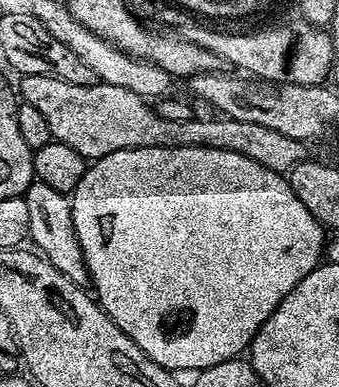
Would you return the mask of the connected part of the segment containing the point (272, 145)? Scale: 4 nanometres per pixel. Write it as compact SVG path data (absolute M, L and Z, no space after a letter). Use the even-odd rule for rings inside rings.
M29 75L20 80L17 93L29 106L37 107L37 111L49 123L49 131L54 140L65 143L65 147L73 147L82 157L98 159L113 151L125 151L137 147L213 147L223 151L237 151L237 155L245 155L245 159L253 159L253 163L261 163L261 167L269 167L269 171L290 174L293 167L300 165L308 156L308 146L297 139L289 139L289 135L281 135L281 131L273 131L273 127L261 127L261 123L245 123L232 117L211 115L206 119L192 115L189 119L161 119L158 108L151 109L146 100L133 91L125 91L125 87L113 87L96 83L78 85L65 83L65 79L57 79L49 75Z

